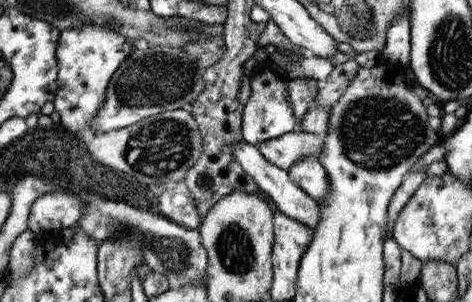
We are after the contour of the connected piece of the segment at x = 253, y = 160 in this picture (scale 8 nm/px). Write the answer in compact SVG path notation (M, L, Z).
M238 142L234 144L232 150L235 158L239 161L242 169L255 179L258 187L273 200L279 211L295 218L299 222L305 222L307 226L316 228L318 222L322 219L320 206L318 202L311 198L299 185L297 185L289 175L288 170L283 170L274 164L271 164L262 154L256 145L249 142Z

